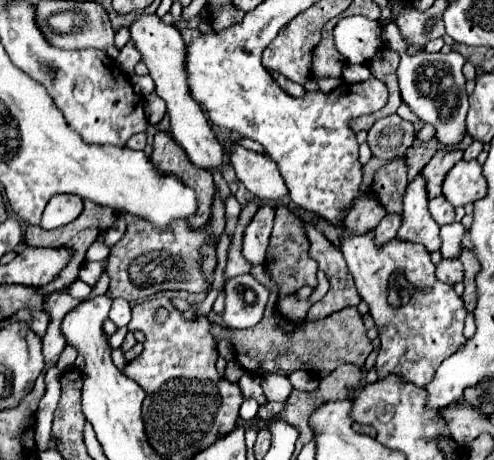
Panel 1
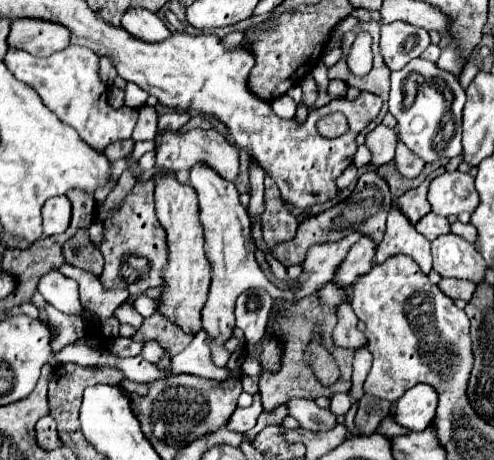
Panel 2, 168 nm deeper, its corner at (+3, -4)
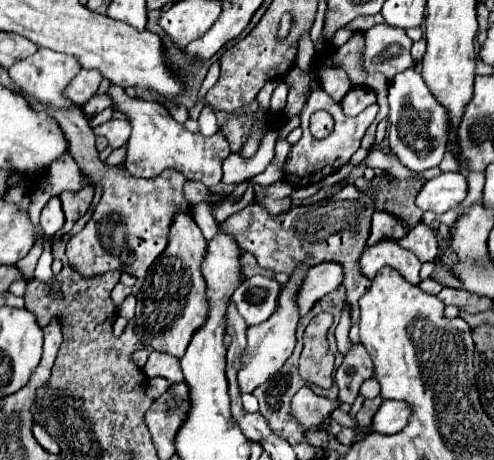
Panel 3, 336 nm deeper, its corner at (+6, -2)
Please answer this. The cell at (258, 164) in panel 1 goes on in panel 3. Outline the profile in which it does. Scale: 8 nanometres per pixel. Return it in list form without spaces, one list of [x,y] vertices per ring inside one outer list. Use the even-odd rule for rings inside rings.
[[[111,86],[107,92],[113,98],[113,106],[127,114],[127,120],[133,126],[129,138],[129,150],[125,158],[125,168],[137,178],[153,178],[167,168],[181,172],[187,180],[199,180],[207,188],[213,188],[221,182],[221,164],[229,156],[229,142],[221,132],[205,138],[201,134],[189,132],[183,124],[175,122],[169,110],[159,102],[147,102],[139,98],[125,96],[125,90]]]

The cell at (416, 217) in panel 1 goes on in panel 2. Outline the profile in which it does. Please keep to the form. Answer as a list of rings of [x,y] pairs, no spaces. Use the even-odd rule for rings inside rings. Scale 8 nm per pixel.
[[[390,210],[388,220],[386,220],[384,238],[376,250],[376,262],[382,264],[386,258],[396,256],[396,254],[410,256],[424,274],[428,274],[432,270],[430,242],[424,240],[424,236],[420,236],[416,232],[416,228],[412,224],[408,224],[408,220],[404,220],[404,216],[400,216],[400,212]]]

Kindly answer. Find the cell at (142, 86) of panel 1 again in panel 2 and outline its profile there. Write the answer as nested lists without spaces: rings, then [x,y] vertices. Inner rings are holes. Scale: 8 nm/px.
[[[126,84],[126,88],[124,88],[124,104],[126,106],[132,106],[132,108],[140,108],[140,106],[144,106],[144,102],[146,102],[146,98],[148,98],[148,94],[142,90],[142,88],[138,88],[136,84]]]

